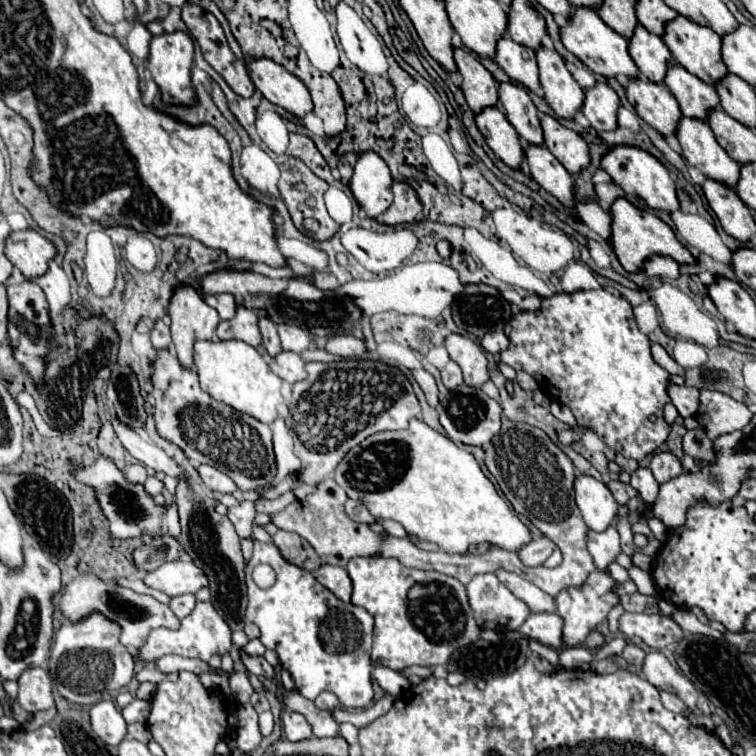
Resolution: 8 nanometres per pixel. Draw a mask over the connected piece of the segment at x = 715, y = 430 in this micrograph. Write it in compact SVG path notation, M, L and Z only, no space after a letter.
M700 391L700 409L696 413L696 421L700 429L708 435L708 439L716 439L718 435L738 431L750 423L750 409L720 391Z

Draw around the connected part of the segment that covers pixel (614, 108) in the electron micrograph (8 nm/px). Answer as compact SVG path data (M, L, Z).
M596 83L594 87L584 89L584 97L582 113L590 125L598 131L616 129L616 113L620 107L616 91L608 83Z

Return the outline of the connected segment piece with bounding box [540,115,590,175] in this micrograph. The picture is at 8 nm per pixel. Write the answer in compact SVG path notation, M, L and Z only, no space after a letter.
M542 115L540 125L544 131L546 149L566 167L566 171L576 175L582 167L590 163L588 145L576 131L560 125L550 115Z

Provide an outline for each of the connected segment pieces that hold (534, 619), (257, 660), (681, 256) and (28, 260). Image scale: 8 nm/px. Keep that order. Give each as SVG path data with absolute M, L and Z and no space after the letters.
M557 612L532 613L526 623L520 627L520 633L548 647L562 649L564 647L562 627L564 627L564 621L558 621Z
M240 649L240 659L242 659L244 667L248 669L248 673L254 673L258 677L272 677L274 675L272 665L264 657L252 657L244 649Z
M618 197L610 207L610 215L612 215L610 243L612 243L612 249L618 257L618 261L622 263L622 267L626 271L630 271L630 273L640 271L646 257L650 257L650 255L670 255L678 263L694 263L694 257L676 239L674 231L664 221L660 221L654 213L644 213L644 211L636 209L628 199Z
M32 229L14 231L6 239L6 257L22 271L26 279L36 279L46 273L48 261L56 255L54 245Z

